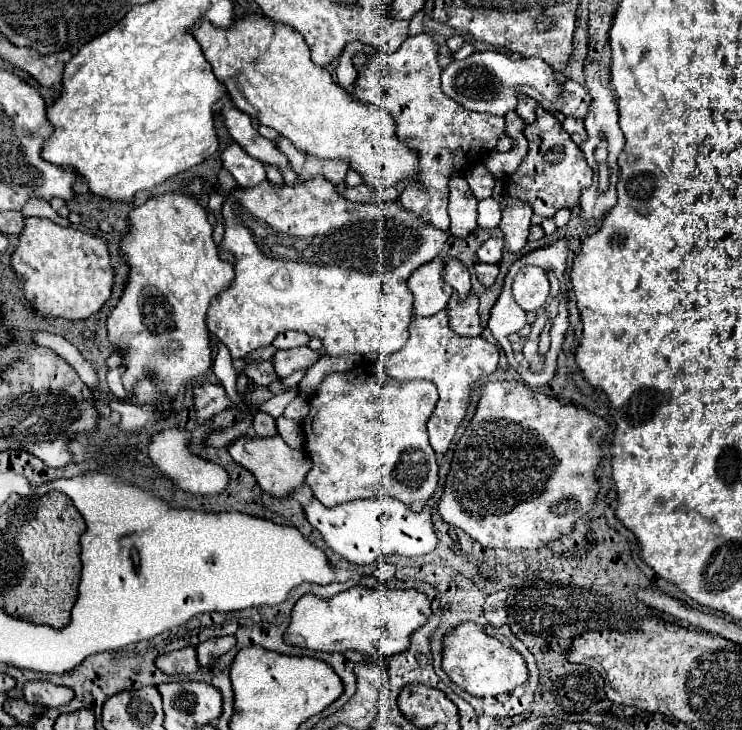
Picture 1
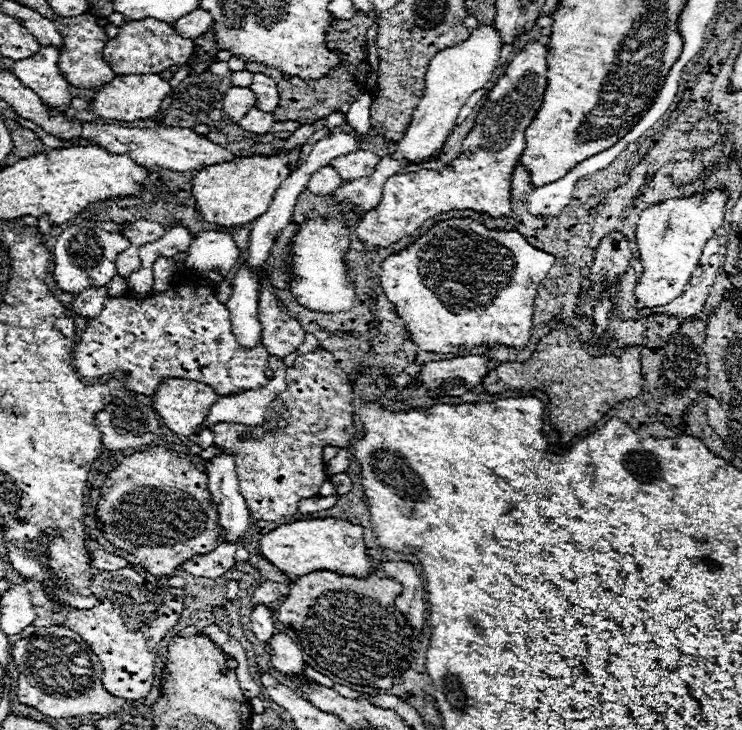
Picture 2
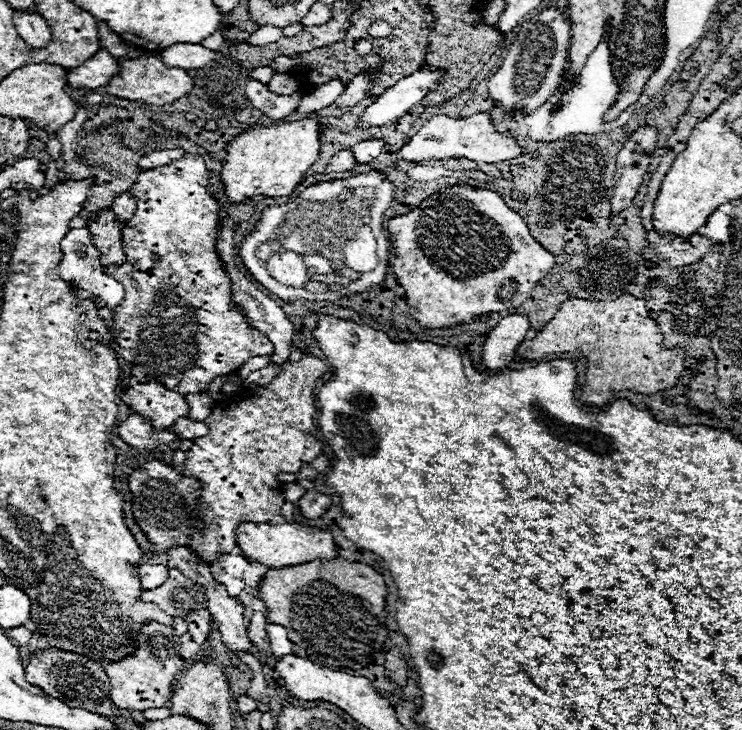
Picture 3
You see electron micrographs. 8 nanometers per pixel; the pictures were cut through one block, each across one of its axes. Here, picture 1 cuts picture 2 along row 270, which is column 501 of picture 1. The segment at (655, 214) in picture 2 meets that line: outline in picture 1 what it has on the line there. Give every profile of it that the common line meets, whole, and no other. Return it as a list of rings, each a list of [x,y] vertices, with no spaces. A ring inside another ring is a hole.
[[[462,622],[460,626],[456,626],[444,636],[442,668],[454,684],[458,684],[462,690],[478,698],[512,692],[528,678],[528,670],[522,654],[516,652],[514,648],[504,646],[500,640],[484,634],[482,628],[474,626],[474,622]]]

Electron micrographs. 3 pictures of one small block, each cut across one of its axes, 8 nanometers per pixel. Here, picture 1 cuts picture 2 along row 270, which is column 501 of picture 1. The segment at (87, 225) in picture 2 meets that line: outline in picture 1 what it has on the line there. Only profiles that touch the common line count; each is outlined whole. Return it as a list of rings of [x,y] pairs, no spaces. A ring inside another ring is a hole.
[[[486,50],[486,52],[474,52],[472,56],[464,60],[452,60],[442,70],[442,90],[448,94],[448,98],[456,100],[460,106],[472,112],[484,112],[484,114],[496,114],[504,116],[506,112],[514,110],[516,96],[520,92],[526,92],[528,96],[534,96],[534,100],[546,110],[546,112],[560,112],[564,116],[572,118],[584,118],[586,116],[586,88],[573,81],[573,88],[558,86],[556,74],[542,58],[520,58],[510,60],[510,56]]]

